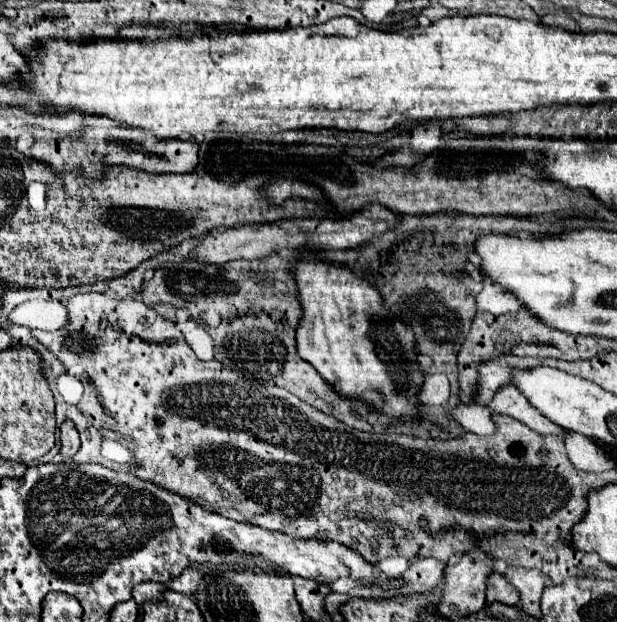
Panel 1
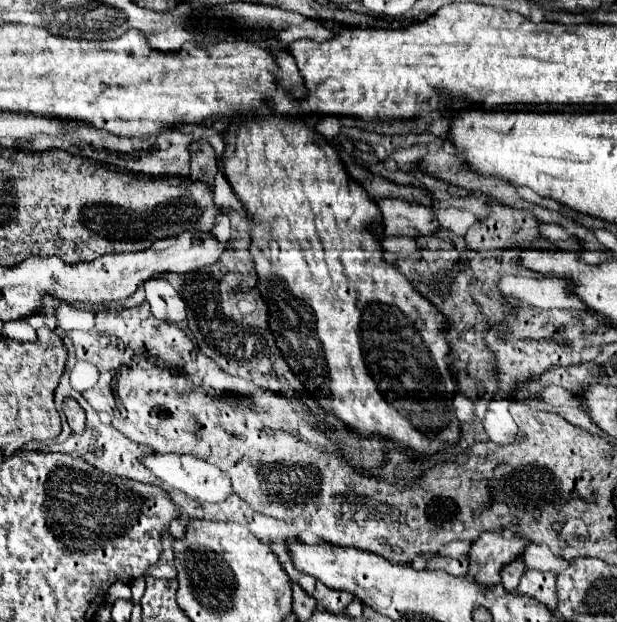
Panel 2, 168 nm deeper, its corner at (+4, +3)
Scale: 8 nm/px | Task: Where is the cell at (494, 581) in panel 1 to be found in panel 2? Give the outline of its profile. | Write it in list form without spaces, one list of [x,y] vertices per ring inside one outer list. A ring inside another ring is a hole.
[[[517,558],[517,560],[511,562],[509,566],[505,566],[505,570],[501,570],[501,580],[503,580],[505,590],[513,592],[513,590],[519,586],[519,580],[521,580],[521,576],[523,576],[525,570],[527,570],[527,568],[525,568],[525,562],[523,562],[521,558]]]

